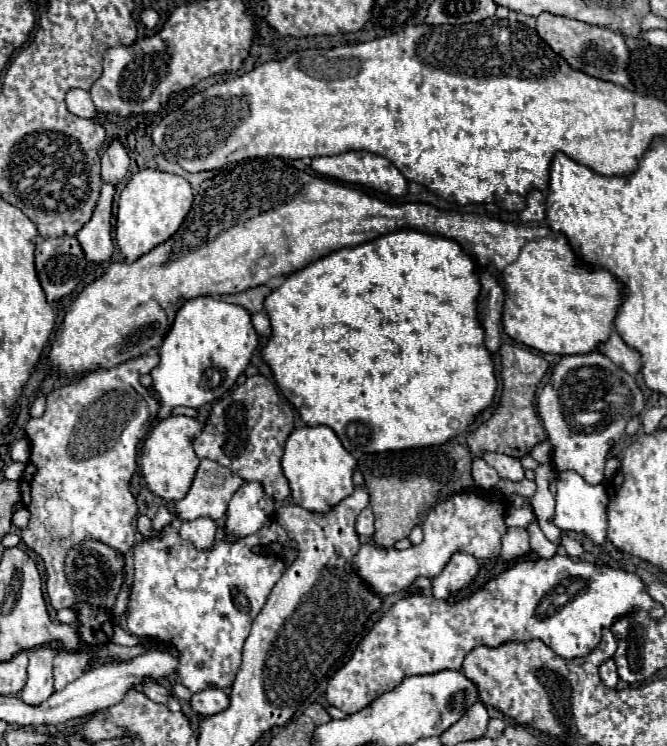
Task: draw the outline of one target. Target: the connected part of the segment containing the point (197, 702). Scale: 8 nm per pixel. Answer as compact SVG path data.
M209 687L209 689L205 689L205 691L201 691L201 693L195 693L195 695L191 697L191 707L193 707L193 711L197 711L197 713L201 713L201 715L205 715L205 717L223 711L227 705L229 705L229 697L227 697L227 693L225 693L223 689L219 689L219 687Z

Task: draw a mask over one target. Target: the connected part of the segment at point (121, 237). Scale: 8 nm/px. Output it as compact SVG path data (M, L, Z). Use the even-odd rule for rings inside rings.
M141 169L137 171L131 181L125 185L119 197L119 211L117 211L117 227L115 239L123 253L123 257L131 263L137 261L141 255L151 251L155 245L167 241L183 223L185 215L189 213L193 203L191 185L187 179L157 171L157 169Z

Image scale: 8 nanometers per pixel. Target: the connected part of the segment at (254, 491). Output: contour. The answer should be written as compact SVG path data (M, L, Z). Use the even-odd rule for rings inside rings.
M245 481L229 501L225 531L227 539L239 539L257 533L273 517L275 501L265 493L259 481Z

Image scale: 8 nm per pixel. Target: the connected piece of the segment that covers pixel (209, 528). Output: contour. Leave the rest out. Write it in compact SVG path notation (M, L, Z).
M199 517L193 521L183 521L181 525L181 537L191 541L197 549L207 549L213 545L213 537L217 531L217 523L207 517Z

